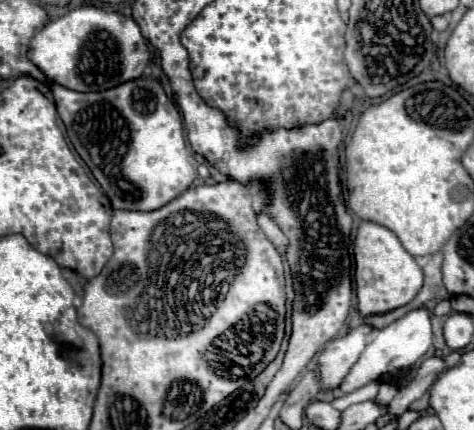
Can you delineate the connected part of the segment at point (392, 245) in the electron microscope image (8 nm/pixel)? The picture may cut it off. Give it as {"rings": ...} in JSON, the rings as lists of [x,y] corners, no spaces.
{"rings":[[[362,222],[354,240],[354,258],[356,258],[356,296],[358,296],[358,314],[368,318],[372,314],[384,314],[394,308],[406,306],[422,288],[422,268],[416,264],[396,234],[374,222]]]}

